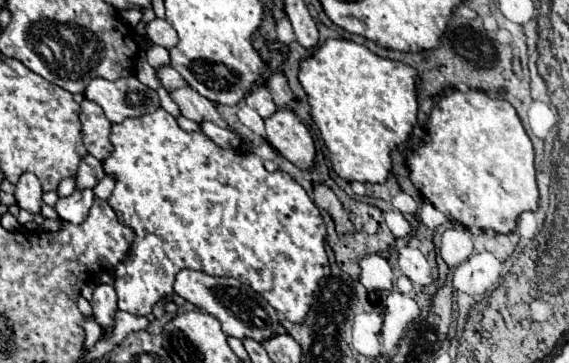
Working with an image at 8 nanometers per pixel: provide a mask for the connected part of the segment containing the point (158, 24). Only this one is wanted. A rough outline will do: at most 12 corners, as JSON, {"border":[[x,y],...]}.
{"border":[[162,18],[146,24],[146,36],[164,48],[178,44],[176,30]]}

